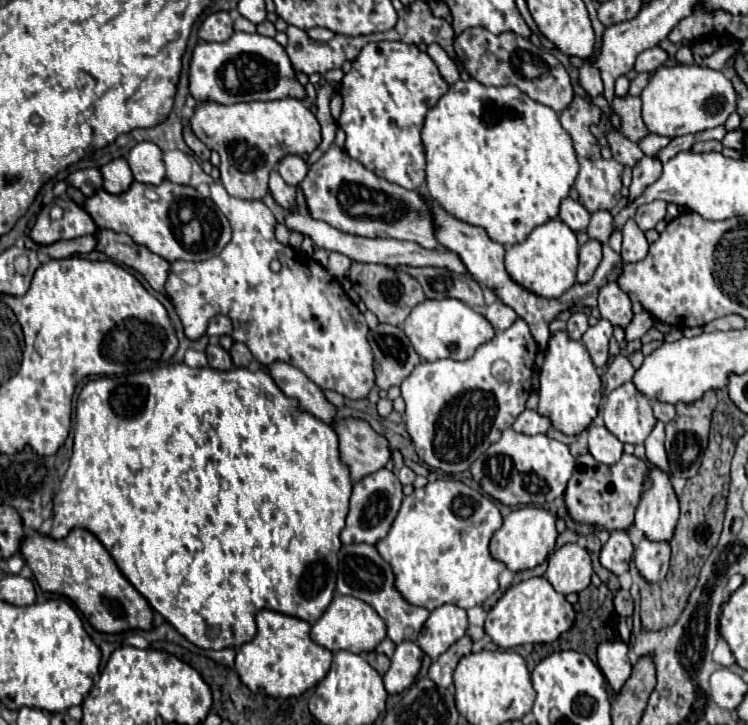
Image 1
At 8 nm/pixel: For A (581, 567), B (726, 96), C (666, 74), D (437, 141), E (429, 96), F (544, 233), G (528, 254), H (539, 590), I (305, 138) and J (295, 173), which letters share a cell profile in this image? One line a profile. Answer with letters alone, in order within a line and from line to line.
A
B C
D
E
F G
H
I
J

